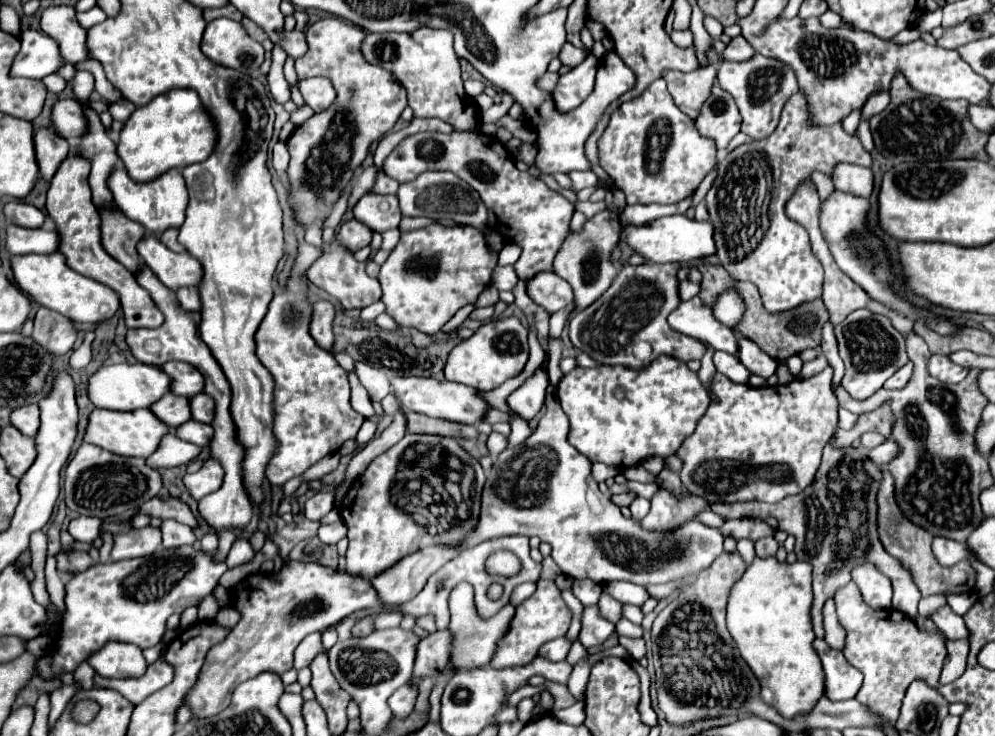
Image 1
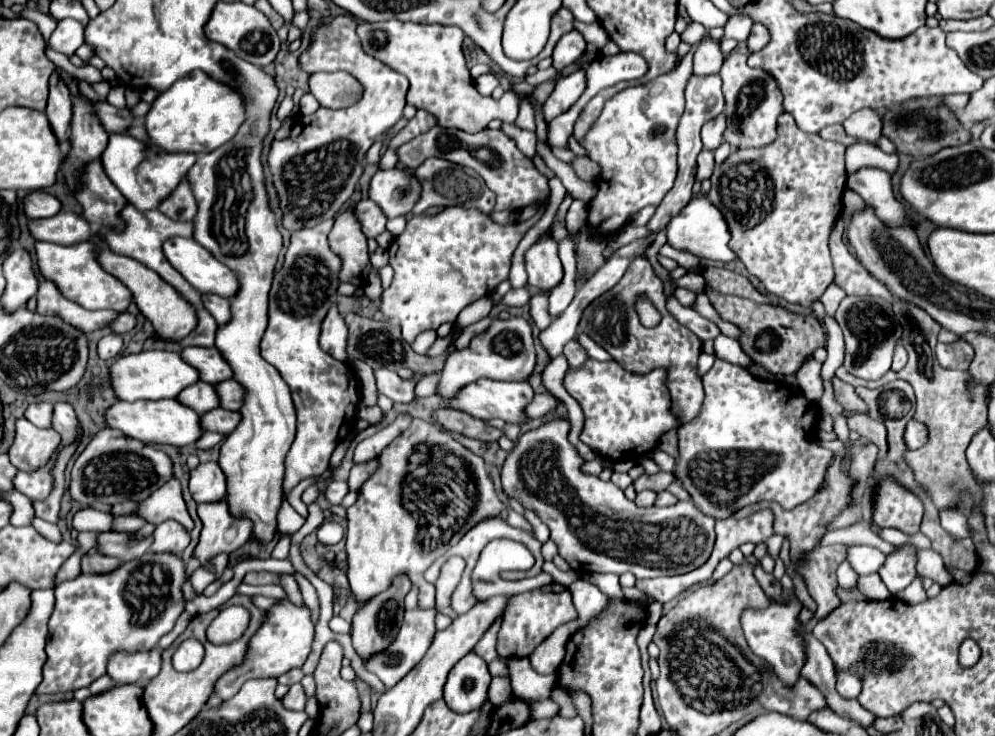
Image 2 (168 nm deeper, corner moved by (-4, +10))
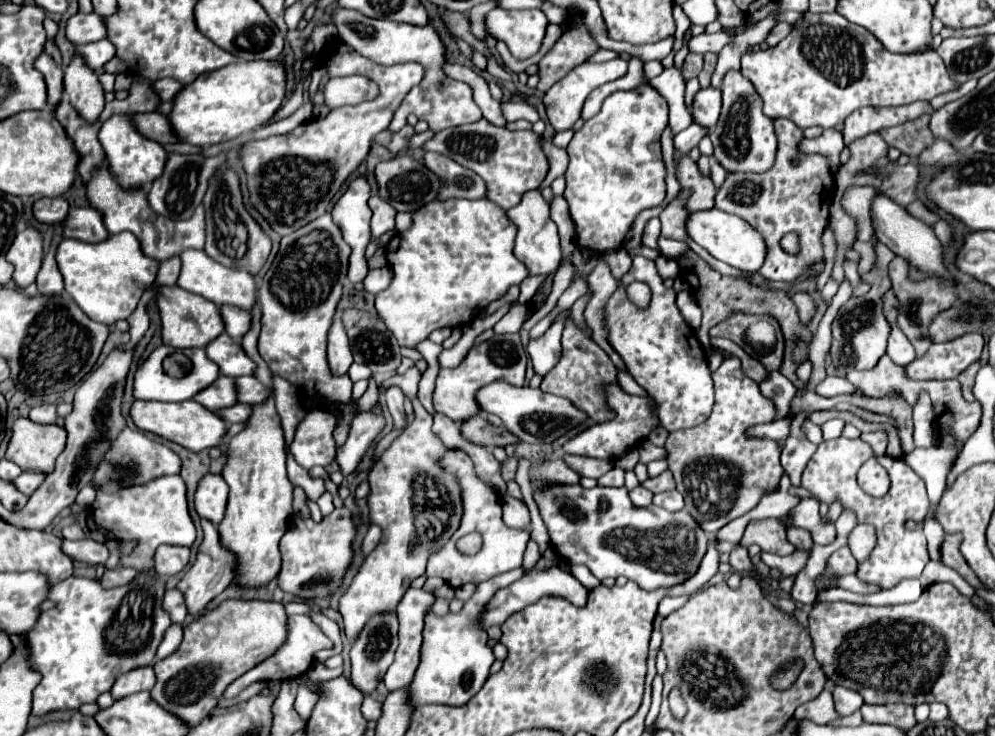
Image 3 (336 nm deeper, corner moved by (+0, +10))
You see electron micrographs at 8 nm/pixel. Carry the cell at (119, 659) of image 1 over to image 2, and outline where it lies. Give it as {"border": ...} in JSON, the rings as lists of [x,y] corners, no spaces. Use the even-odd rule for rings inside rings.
{"border":[[[155,647],[151,651],[139,651],[133,655],[113,655],[107,663],[107,675],[115,679],[117,685],[145,685],[161,669],[161,651]]]}

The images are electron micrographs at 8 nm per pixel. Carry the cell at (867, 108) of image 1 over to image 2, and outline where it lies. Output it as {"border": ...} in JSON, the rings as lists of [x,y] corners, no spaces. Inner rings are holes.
{"border":[[[863,109],[863,111],[857,111],[855,115],[847,117],[843,121],[843,129],[851,137],[877,141],[881,137],[881,117],[879,117],[879,113],[875,113],[871,109]]]}

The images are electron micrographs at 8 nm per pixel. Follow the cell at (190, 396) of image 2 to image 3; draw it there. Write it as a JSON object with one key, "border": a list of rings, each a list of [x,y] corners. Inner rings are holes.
{"border":[[[221,375],[219,379],[215,379],[215,383],[211,383],[211,387],[205,387],[193,399],[197,403],[203,403],[203,407],[207,407],[209,411],[219,411],[223,407],[231,407],[237,403],[235,383],[231,377]]]}

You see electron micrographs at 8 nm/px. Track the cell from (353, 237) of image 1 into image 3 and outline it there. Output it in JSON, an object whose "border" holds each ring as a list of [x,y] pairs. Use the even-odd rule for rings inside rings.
{"border":[[[373,195],[369,199],[369,207],[373,211],[371,237],[377,239],[377,237],[381,237],[383,233],[387,233],[395,227],[395,209],[387,201],[383,201],[379,195]]]}

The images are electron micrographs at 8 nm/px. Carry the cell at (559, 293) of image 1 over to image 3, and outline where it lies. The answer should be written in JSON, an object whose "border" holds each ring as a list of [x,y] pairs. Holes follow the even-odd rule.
{"border":[[[527,191],[519,205],[507,211],[507,217],[517,225],[517,239],[515,239],[515,257],[525,263],[529,275],[547,275],[551,277],[561,263],[561,249],[559,249],[559,235],[557,225],[549,215],[549,203],[541,197],[539,191]]]}

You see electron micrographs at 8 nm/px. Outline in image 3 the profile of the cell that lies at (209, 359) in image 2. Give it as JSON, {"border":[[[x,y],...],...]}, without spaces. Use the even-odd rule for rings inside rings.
{"border":[[[219,335],[219,339],[213,339],[205,347],[207,357],[219,365],[219,373],[225,377],[241,377],[241,375],[253,375],[255,363],[243,353],[243,349],[229,337]]]}

